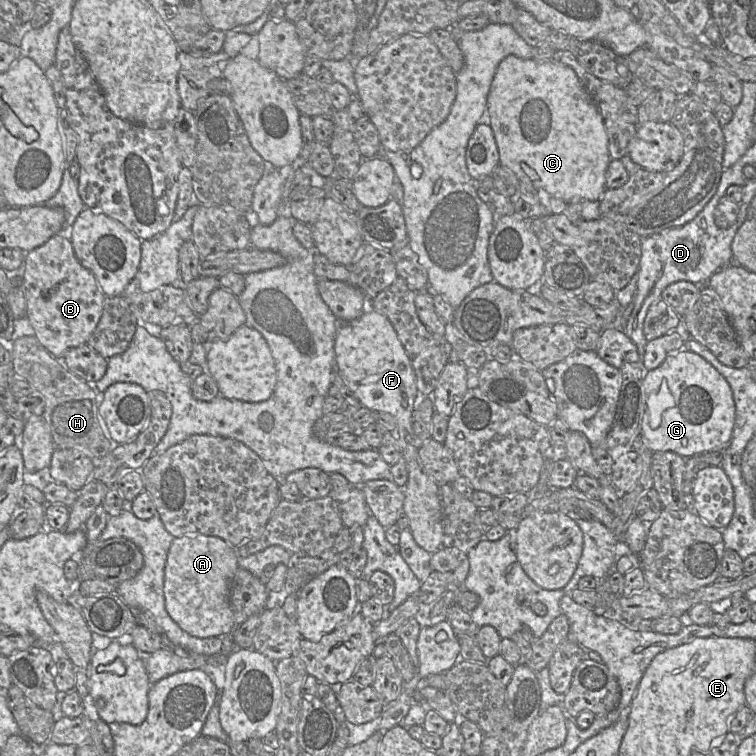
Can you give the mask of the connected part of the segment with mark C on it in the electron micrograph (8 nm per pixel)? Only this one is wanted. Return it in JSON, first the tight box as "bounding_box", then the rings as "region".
{"bounding_box":[487,55,612,204],"region":[[[514,55],[498,65],[492,80],[487,111],[500,156],[500,165],[509,168],[517,179],[535,189],[544,189],[567,204],[599,201],[604,194],[605,174],[612,160],[603,118],[575,71],[554,60],[536,61]]]}

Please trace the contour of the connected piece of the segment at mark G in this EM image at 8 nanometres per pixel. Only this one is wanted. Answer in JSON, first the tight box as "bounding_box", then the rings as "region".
{"bounding_box":[642,349,735,457],"region":[[[680,349],[670,353],[663,363],[643,374],[645,411],[642,431],[646,446],[653,452],[672,451],[682,457],[722,448],[730,442],[735,421],[732,389],[717,369],[695,352]]]}

